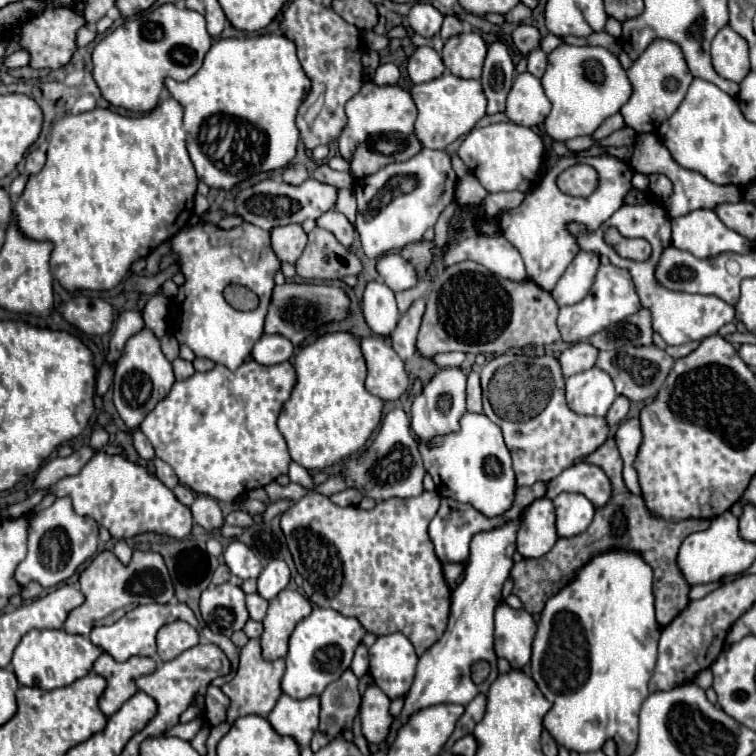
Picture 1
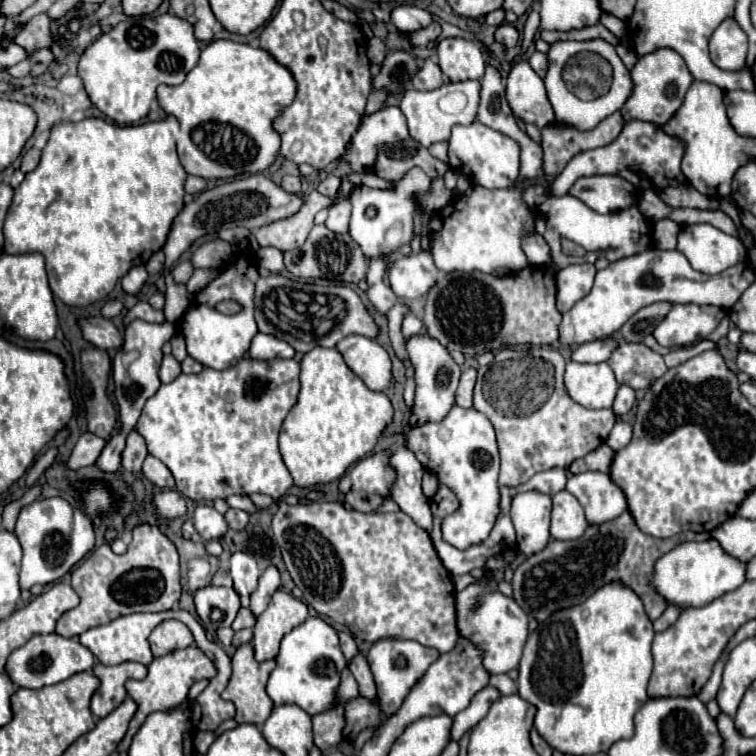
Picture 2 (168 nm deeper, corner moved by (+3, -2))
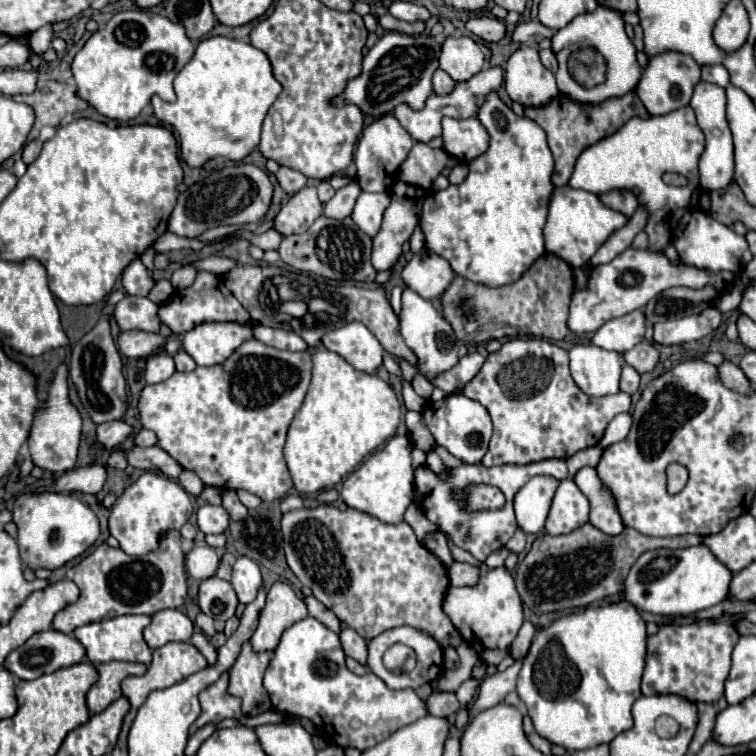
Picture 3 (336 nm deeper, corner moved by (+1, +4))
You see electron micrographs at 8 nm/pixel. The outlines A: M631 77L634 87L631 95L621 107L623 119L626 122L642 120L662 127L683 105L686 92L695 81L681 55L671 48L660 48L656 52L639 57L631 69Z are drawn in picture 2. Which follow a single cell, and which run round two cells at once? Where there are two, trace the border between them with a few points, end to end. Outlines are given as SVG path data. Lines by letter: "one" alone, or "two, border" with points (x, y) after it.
A: one

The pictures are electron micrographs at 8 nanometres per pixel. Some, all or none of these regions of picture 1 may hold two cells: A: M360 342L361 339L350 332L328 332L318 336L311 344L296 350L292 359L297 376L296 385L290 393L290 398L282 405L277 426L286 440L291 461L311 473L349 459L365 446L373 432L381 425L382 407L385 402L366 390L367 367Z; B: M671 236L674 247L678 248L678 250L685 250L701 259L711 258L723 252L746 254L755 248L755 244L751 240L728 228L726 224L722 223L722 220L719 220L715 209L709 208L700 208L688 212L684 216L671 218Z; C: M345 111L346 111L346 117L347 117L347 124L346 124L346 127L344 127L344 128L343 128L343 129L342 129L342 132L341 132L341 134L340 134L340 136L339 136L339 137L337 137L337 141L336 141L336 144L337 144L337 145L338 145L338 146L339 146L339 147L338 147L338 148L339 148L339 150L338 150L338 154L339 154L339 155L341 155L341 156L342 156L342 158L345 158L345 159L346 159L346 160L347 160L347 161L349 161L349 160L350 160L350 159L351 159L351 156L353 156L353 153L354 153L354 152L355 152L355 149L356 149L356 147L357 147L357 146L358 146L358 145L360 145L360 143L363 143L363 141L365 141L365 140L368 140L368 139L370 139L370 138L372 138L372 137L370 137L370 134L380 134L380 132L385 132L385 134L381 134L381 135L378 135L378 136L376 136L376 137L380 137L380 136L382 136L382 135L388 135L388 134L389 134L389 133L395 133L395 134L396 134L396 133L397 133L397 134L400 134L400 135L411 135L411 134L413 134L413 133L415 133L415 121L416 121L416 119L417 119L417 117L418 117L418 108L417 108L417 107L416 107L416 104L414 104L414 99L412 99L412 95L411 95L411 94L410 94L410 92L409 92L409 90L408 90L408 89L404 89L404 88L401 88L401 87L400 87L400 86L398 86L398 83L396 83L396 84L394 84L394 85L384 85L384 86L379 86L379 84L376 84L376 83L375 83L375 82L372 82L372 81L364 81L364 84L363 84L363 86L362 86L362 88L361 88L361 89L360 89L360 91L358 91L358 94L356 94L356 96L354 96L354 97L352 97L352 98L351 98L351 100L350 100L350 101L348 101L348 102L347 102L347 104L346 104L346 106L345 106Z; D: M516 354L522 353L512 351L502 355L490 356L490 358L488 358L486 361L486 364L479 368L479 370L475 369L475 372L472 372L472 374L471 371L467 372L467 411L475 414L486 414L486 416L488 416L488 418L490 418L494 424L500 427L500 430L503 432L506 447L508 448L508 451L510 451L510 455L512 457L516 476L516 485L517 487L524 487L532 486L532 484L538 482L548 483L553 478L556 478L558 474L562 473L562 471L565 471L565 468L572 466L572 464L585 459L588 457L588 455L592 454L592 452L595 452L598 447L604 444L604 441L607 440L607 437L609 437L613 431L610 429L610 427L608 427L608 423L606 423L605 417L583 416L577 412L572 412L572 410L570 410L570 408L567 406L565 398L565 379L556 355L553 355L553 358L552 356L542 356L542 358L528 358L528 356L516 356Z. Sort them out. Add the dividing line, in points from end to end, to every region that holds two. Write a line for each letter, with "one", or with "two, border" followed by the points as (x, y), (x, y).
A: one
B: one
C: one
D: two, border (478, 370), (481, 391), (483, 412)

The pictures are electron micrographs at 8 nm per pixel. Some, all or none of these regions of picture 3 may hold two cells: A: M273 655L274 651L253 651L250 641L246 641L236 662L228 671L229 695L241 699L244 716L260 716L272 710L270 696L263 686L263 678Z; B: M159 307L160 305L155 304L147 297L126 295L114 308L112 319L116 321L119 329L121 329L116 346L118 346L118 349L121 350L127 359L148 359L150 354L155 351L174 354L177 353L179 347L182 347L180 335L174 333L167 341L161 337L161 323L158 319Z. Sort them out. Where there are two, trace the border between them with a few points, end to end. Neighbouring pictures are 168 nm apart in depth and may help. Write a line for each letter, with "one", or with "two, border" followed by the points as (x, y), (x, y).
A: one
B: two, border (121, 331), (141, 329), (151, 333), (159, 333)

